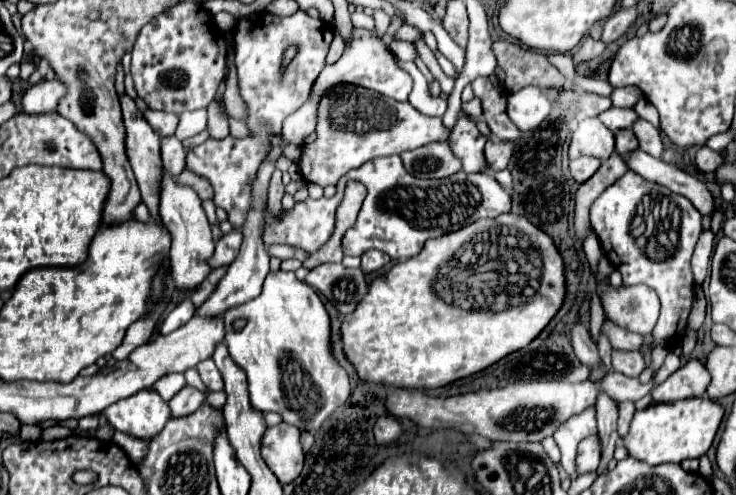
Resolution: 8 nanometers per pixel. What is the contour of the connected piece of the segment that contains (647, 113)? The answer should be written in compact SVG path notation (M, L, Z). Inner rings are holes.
M644 98L634 106L634 112L636 112L640 118L648 120L652 126L660 128L660 120L658 120L658 112L656 112L656 108L654 108L650 102L646 102Z

